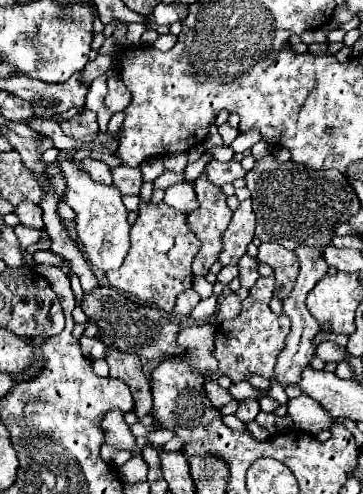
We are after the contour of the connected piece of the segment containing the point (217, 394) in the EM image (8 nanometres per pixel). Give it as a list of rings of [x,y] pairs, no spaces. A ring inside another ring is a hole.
[[[206,380],[206,394],[210,396],[210,402],[212,402],[216,408],[226,406],[228,402],[232,402],[232,400],[234,400],[234,398],[232,398],[232,394],[230,394],[226,388],[218,386],[218,382],[216,382],[216,380]]]

